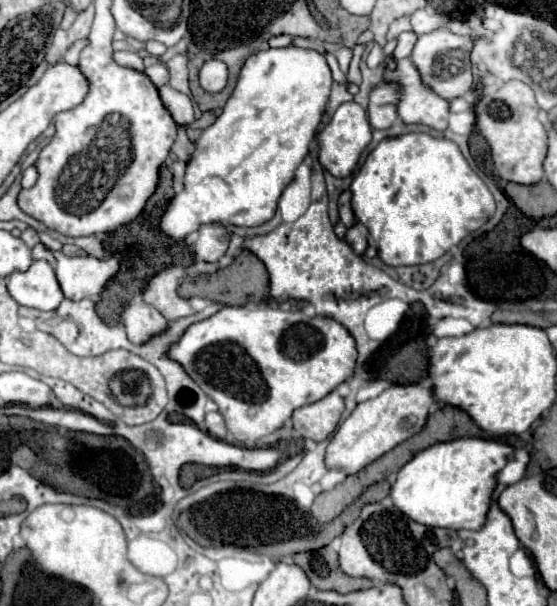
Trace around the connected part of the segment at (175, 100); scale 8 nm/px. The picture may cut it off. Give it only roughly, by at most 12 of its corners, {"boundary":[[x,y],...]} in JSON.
{"boundary":[[170,85],[158,87],[178,125],[194,121],[192,101]]}

